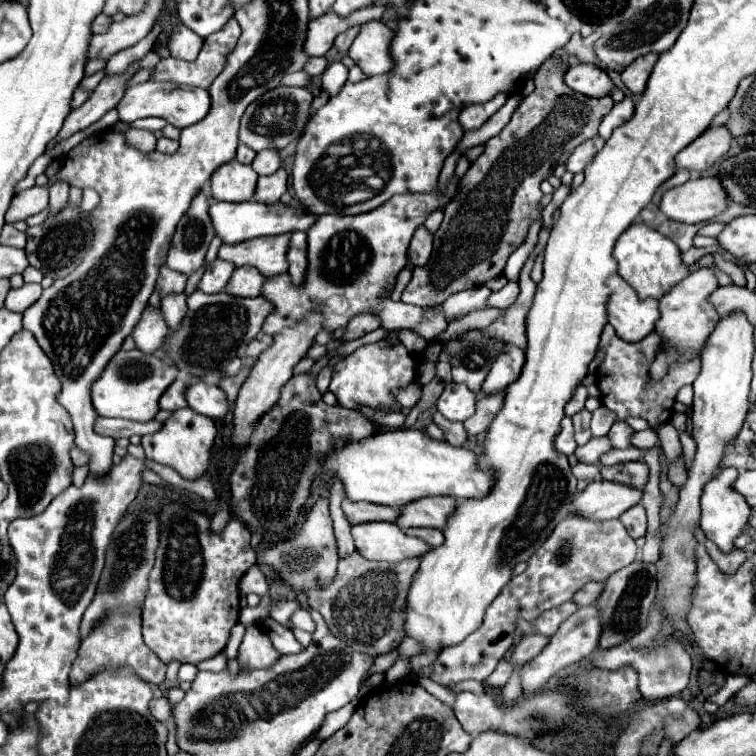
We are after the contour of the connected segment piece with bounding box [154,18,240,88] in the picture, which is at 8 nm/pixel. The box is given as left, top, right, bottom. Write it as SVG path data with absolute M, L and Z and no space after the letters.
M232 18L220 32L208 36L194 62L184 62L176 58L164 58L158 62L154 80L172 80L174 84L210 88L214 78L222 72L226 54L236 46L240 36L240 26Z

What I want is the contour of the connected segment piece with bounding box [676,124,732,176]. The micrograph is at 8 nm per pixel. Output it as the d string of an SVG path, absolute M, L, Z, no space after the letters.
M724 124L708 128L676 156L676 166L688 168L694 176L698 176L702 170L710 168L718 158L722 158L728 152L730 144L732 134L728 132L728 128L724 128Z

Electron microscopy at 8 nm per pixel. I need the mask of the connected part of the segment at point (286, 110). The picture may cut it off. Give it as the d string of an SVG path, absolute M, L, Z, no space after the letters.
M278 86L270 92L266 92L264 96L254 100L246 108L246 112L242 116L242 124L240 124L240 142L250 146L254 152L260 152L264 148L272 148L272 150L286 148L292 140L302 136L302 132L310 120L312 100L314 100L314 96L306 88Z

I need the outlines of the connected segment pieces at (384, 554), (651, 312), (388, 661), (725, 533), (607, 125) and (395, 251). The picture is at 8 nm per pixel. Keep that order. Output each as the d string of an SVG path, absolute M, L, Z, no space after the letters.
M364 522L352 526L356 550L368 560L398 562L412 556L424 556L430 546L420 538L406 536L392 522Z
M618 274L608 278L608 286L612 290L608 300L608 322L622 340L640 342L654 330L660 318L658 300L640 300L634 288Z
M395 649L392 652L378 656L374 660L374 664L372 668L368 671L368 674L366 674L366 678L361 682L361 687L365 684L365 682L368 680L368 678L377 672L386 672L398 659L398 650Z
M722 468L718 472L718 476L712 482L706 484L706 488L702 492L702 500L700 500L700 506L702 506L702 520L700 520L702 532L724 554L728 554L728 552L734 550L734 540L746 530L750 514L752 514L752 508L746 504L744 496L732 490L732 482L736 480L736 476L738 476L736 468Z
M626 96L622 102L616 102L616 104L612 106L612 110L608 112L608 116L604 116L604 120L602 120L602 124L600 124L600 136L602 136L604 140L608 140L610 134L612 134L612 130L614 130L616 126L624 124L626 120L630 120L632 114L634 114L634 102Z
M452 176L450 182L446 184L446 188L442 190L440 186L436 186L432 192L428 194L404 194L404 196L392 196L392 200L384 202L380 208L366 212L366 214L358 214L358 216L338 216L338 214L324 214L318 216L316 224L312 224L312 228L306 232L308 234L308 276L304 280L304 288L296 288L290 280L288 274L280 274L280 276L272 276L266 280L262 294L274 304L274 312L272 316L268 316L268 320L264 322L264 332L268 336L278 334L284 326L292 326L296 324L304 314L308 314L310 310L320 310L326 320L324 320L324 330L338 330L338 328L346 328L346 324L350 322L352 316L360 314L360 312L376 312L382 318L382 328L386 330L400 330L400 328L410 328L414 332L418 332L422 338L426 338L428 342L432 338L438 338L448 322L439 311L429 314L431 307L422 308L404 302L392 302L390 298L380 300L380 294L386 288L392 288L396 282L396 274L406 266L406 250L408 244L412 240L412 234L416 232L416 228L420 228L424 224L424 220L438 208L444 208L444 204L448 204L448 200L452 198L452 194L456 194L456 188L460 186L460 178Z

